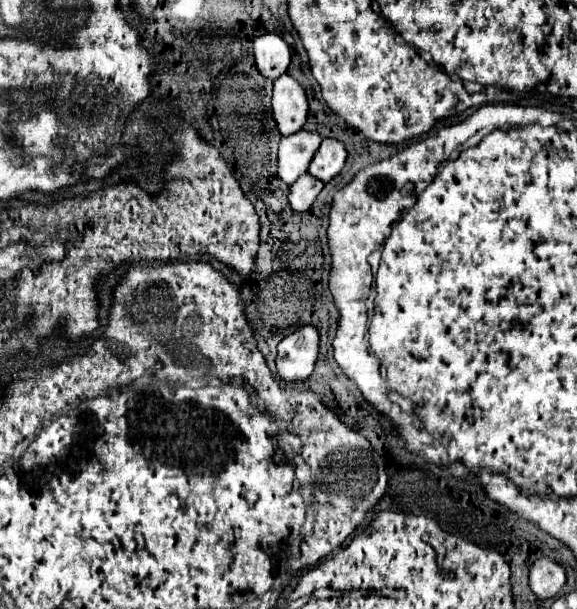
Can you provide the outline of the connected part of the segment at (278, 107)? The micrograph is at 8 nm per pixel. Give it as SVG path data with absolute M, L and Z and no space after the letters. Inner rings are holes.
M284 73L274 81L272 93L272 119L278 123L282 137L300 131L306 123L308 99L302 85Z

